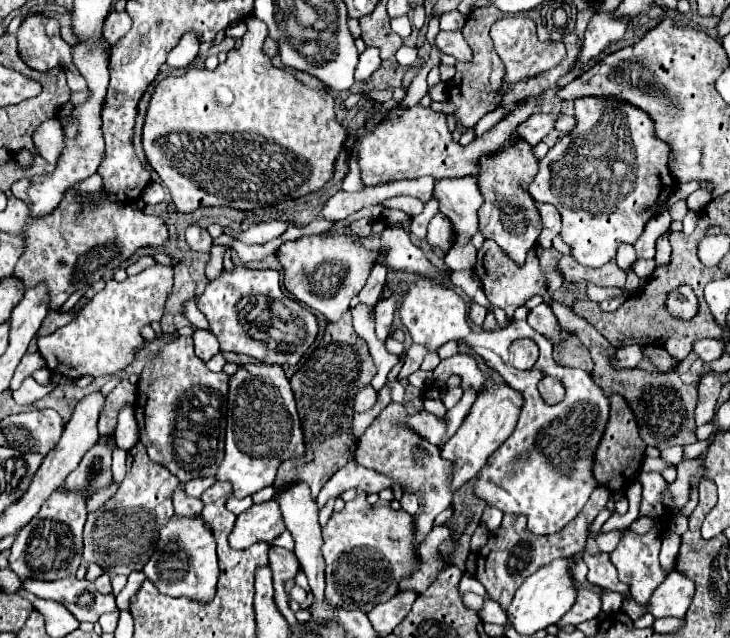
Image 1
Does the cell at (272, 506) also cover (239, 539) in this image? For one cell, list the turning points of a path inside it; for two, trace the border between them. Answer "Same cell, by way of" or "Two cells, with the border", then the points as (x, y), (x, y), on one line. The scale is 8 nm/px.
Same cell, by way of (248, 526)

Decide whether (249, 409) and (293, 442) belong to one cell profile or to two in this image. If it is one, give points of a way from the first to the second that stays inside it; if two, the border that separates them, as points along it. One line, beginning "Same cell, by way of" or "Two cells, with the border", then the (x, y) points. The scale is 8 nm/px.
Same cell, by way of (284, 445)

